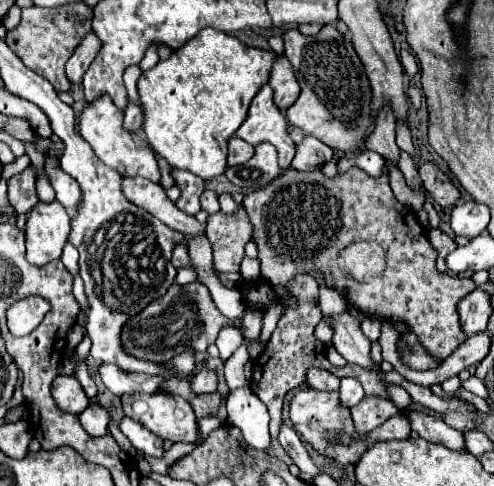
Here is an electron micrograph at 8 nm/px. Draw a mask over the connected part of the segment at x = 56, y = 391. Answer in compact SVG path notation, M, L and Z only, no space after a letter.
M67 374L57 376L53 380L51 392L53 392L57 406L63 412L81 414L89 406L89 398L85 396L85 392L83 392L83 388L81 388L81 384L77 382L75 376L67 376Z

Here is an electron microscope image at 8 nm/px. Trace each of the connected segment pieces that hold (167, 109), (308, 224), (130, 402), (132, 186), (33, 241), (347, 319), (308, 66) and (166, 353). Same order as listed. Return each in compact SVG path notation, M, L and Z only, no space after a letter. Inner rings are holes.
M203 28L195 38L173 50L171 58L141 74L137 90L143 108L141 130L155 154L163 156L171 168L189 170L203 180L225 172L227 140L247 116L247 108L275 64L273 50L249 48L241 40Z
M287 168L271 184L245 196L243 208L247 210L249 222L253 226L253 242L259 250L261 276L267 278L267 282L287 284L291 282L291 278L295 278L295 274L319 272L327 288L333 288L335 292L345 292L347 300L365 316L405 322L411 328L411 332L417 336L417 340L423 344L423 348L441 360L445 360L451 354L451 350L455 350L465 340L465 334L459 330L457 304L477 286L473 284L471 278L451 278L447 274L441 276L437 272L435 268L437 250L431 246L427 232L419 224L415 212L403 206L393 196L387 172L381 174L379 178L371 178L361 168L351 168L345 174L327 178L321 170L303 172ZM375 236L379 238L379 244L387 252L385 282L377 284L377 294L357 294L355 284L337 268L337 254L343 246L347 246L353 240L367 240Z
M155 392L155 394L125 394L121 396L121 402L123 402L125 416L151 428L163 440L171 440L171 442L195 442L197 440L197 416L187 400L165 394L165 392ZM137 404L143 404L143 410L135 408Z
M123 178L121 190L127 200L135 202L139 208L145 208L155 218L159 218L163 224L171 226L173 230L179 230L185 240L199 238L205 234L205 226L197 222L195 216L189 216L181 212L165 194L165 190L145 178Z
M55 200L51 204L39 202L33 206L27 218L27 260L35 266L45 266L55 258L61 258L61 250L69 238L69 214Z
M348 312L333 316L333 346L351 364L359 364L367 370L381 370L369 358L371 342L363 336L360 326L361 322Z
M323 26L315 36L305 36L299 30L287 30L283 34L283 42L285 56L301 86L297 102L285 112L289 124L347 156L355 154L353 150L365 148L365 140L373 130L371 86L353 44L335 26Z
M191 282L185 286L173 284L163 298L157 298L145 310L135 314L135 318L127 320L121 342L123 342L123 350L127 350L127 354L131 354L133 358L167 362L169 358L177 356L185 346L191 346L197 352L205 352L215 342L217 332L227 324L239 326L239 318L227 320L213 304L205 284L201 282ZM189 322L191 322L191 330L189 330Z

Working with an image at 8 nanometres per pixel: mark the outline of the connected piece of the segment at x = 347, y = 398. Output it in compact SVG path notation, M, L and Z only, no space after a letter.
M343 378L341 380L341 390L339 390L339 402L345 408L353 408L361 398L363 398L363 388L355 378Z

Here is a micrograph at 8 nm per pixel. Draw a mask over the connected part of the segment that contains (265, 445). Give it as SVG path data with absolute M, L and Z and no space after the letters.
M245 386L231 390L227 396L227 424L237 426L245 438L245 442L255 450L269 450L270 417L265 404L257 398L257 394Z

